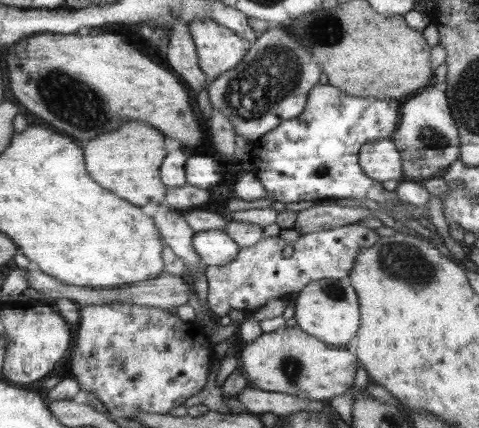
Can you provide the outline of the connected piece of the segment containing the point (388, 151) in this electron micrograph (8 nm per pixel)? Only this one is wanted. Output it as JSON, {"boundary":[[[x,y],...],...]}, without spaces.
{"boundary":[[[392,138],[371,140],[361,148],[360,165],[372,180],[405,180],[403,163],[402,152]]]}

